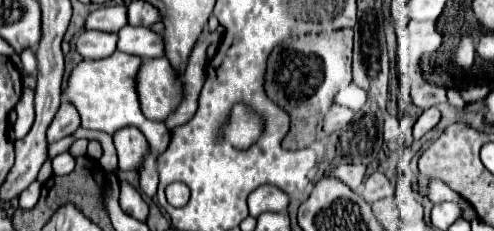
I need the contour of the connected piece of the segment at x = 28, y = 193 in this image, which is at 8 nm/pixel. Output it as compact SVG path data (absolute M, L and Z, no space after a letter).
M32 182L32 184L18 196L18 206L20 206L22 210L30 210L30 208L36 206L38 196L40 196L40 182Z

